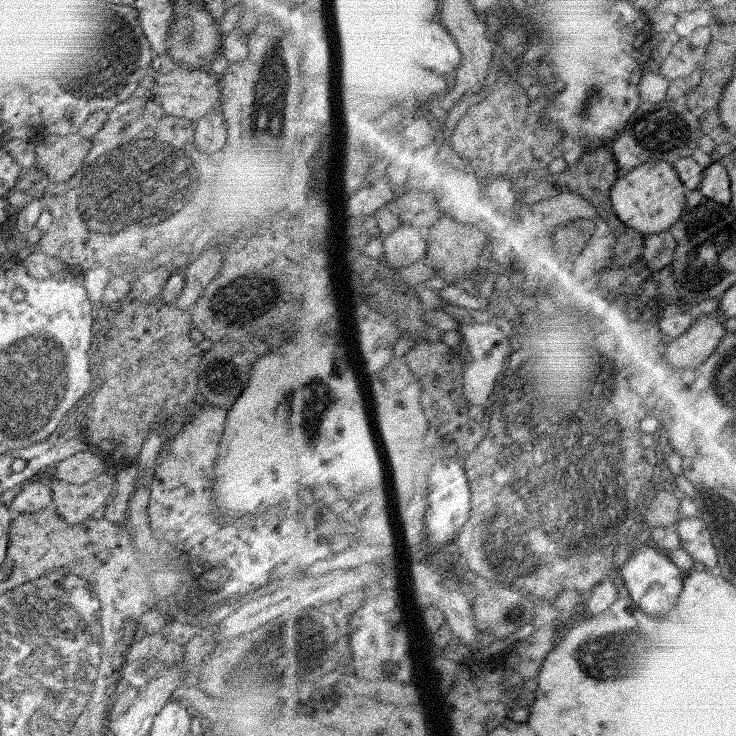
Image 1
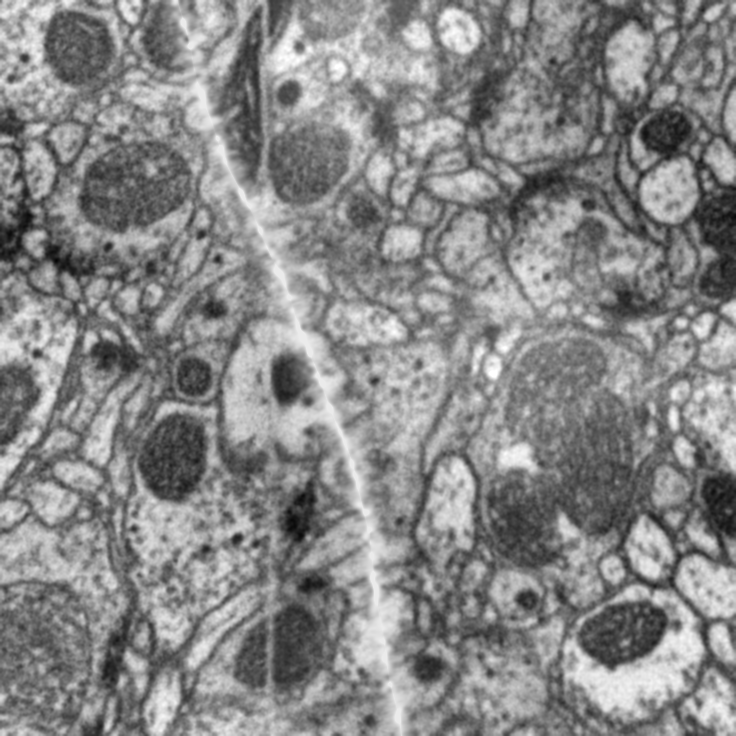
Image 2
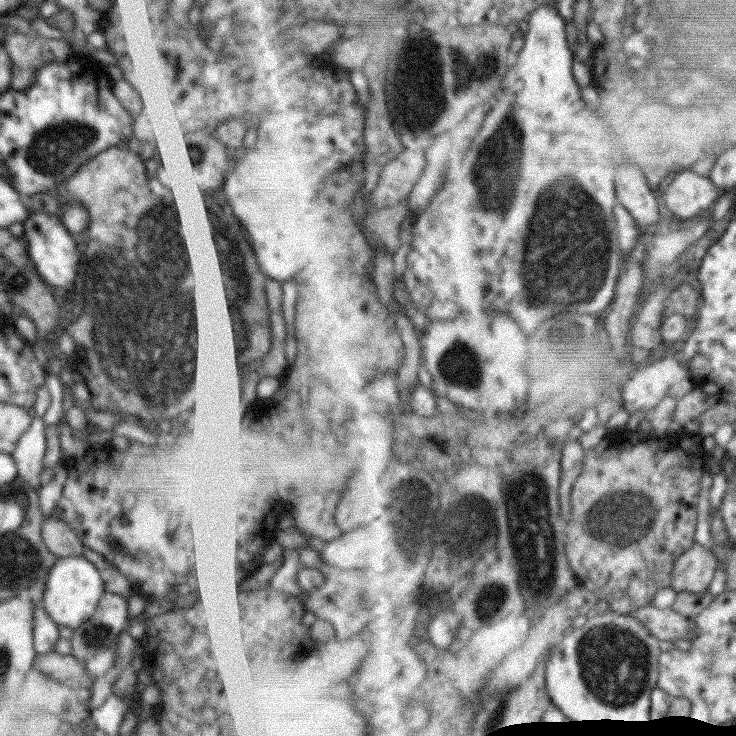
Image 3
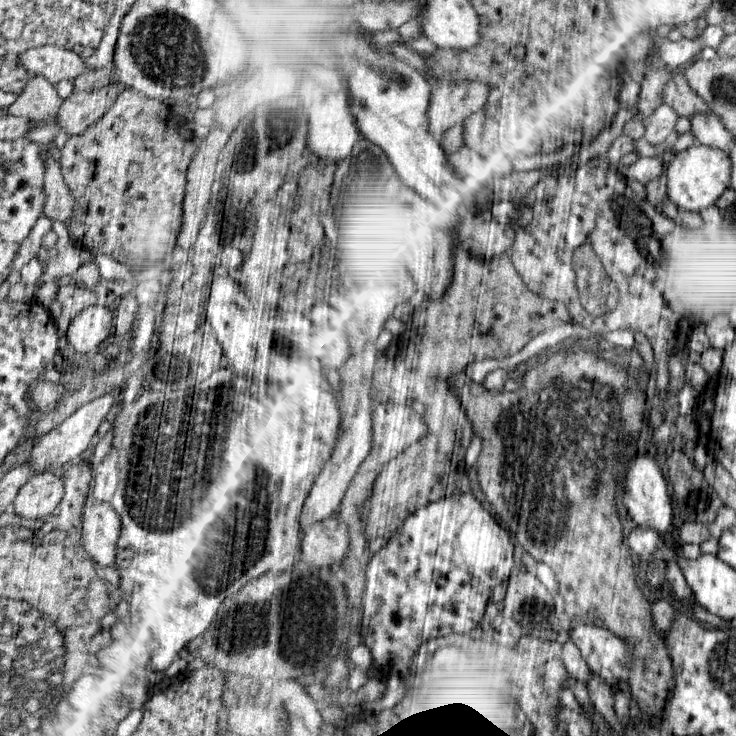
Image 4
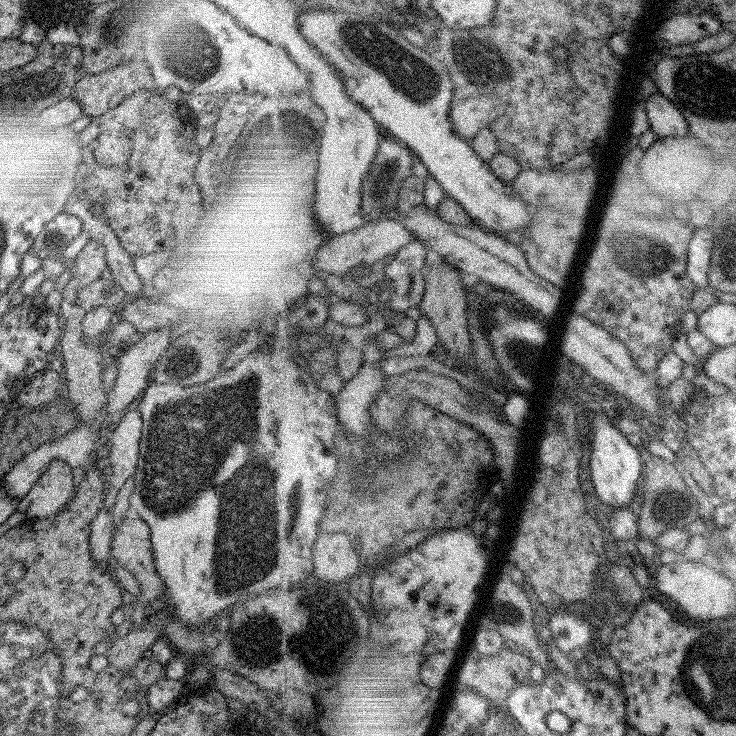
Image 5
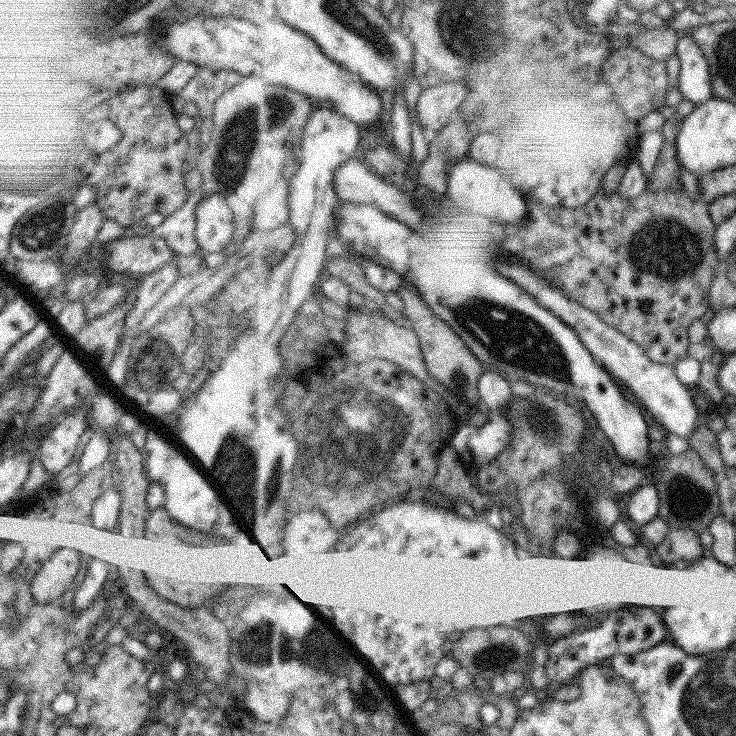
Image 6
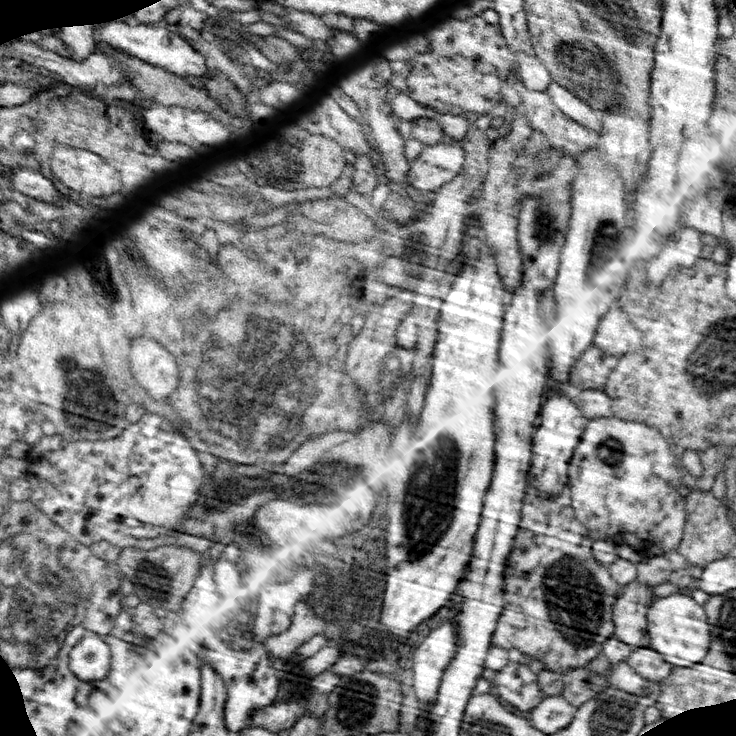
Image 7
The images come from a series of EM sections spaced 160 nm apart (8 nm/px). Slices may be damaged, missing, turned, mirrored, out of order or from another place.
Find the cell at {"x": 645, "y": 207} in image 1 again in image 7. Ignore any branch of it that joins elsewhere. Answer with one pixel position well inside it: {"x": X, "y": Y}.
{"x": 678, "y": 632}

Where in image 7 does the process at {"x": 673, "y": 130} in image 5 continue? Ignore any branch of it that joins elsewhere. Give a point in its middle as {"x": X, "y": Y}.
{"x": 727, "y": 577}

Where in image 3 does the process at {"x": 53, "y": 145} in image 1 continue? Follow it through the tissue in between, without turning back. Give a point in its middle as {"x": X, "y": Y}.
{"x": 692, "y": 571}

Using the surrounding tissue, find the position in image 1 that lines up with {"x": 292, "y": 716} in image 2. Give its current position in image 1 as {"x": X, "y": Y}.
{"x": 314, "y": 713}

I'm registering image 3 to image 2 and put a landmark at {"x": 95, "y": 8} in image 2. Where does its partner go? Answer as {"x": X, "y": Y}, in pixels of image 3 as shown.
{"x": 691, "y": 690}

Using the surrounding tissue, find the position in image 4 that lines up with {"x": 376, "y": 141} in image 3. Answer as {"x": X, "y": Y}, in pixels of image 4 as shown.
{"x": 350, "y": 573}

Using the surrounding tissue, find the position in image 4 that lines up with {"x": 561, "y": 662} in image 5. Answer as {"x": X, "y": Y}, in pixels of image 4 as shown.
{"x": 583, "y": 660}

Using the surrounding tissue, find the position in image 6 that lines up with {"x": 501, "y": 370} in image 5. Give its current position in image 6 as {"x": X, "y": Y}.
{"x": 467, "y": 337}

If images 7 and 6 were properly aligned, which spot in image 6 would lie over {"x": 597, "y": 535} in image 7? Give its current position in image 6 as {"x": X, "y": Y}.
{"x": 609, "y": 196}

